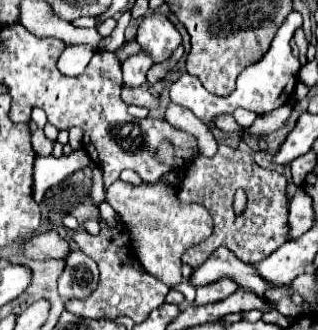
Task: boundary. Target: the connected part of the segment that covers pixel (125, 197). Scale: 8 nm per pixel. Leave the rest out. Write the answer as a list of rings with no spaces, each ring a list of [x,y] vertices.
[[[161,179],[153,183],[131,185],[125,181],[115,181],[107,189],[107,201],[121,215],[123,223],[129,227],[131,245],[141,261],[143,269],[163,281],[167,287],[181,283],[181,257],[187,249],[199,245],[213,231],[211,213],[199,203],[183,203],[177,197],[179,187],[167,185]]]

